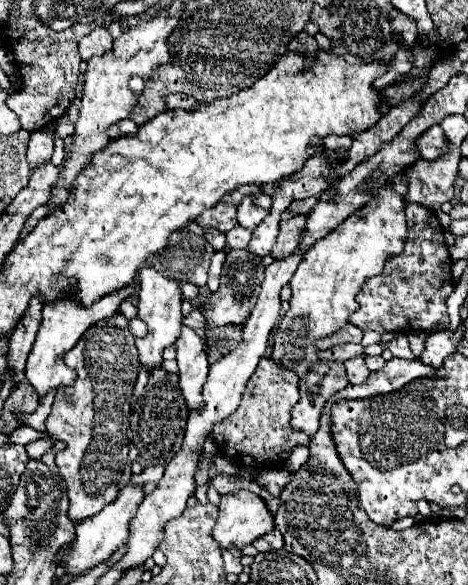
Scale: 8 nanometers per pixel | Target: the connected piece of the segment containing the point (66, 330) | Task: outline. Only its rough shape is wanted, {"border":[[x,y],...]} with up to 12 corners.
{"border":[[133,286],[89,308],[77,302],[43,306],[27,358],[39,398],[77,374],[65,366],[89,326],[111,318]]}

